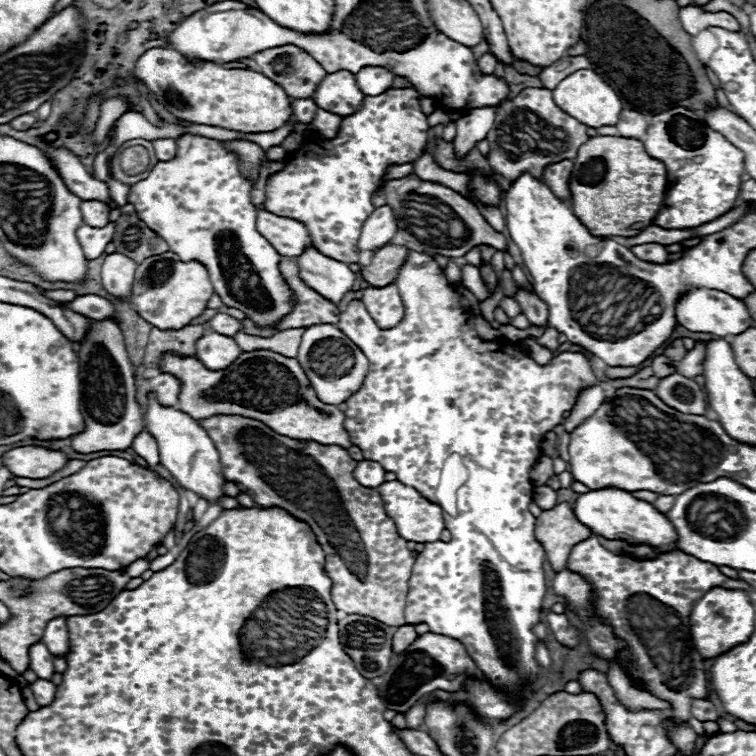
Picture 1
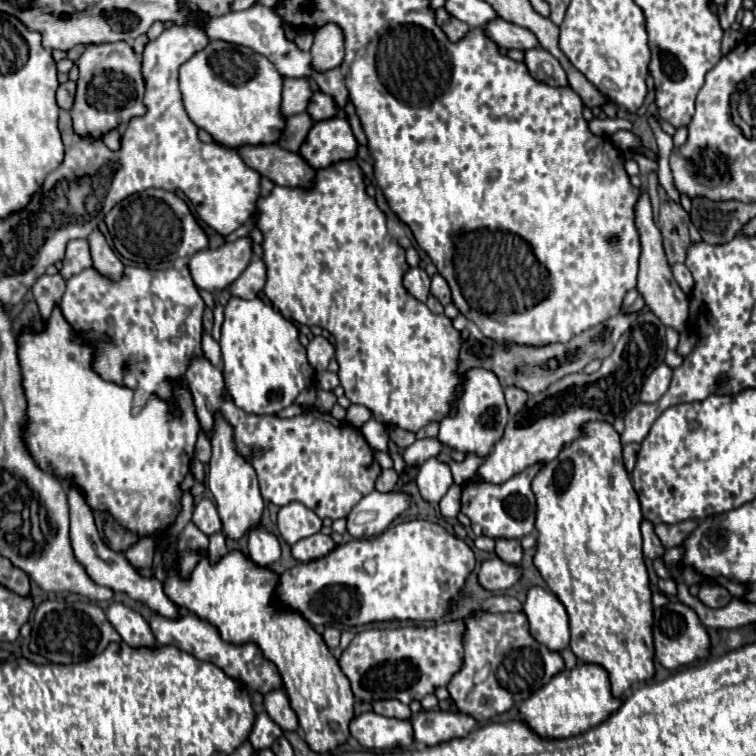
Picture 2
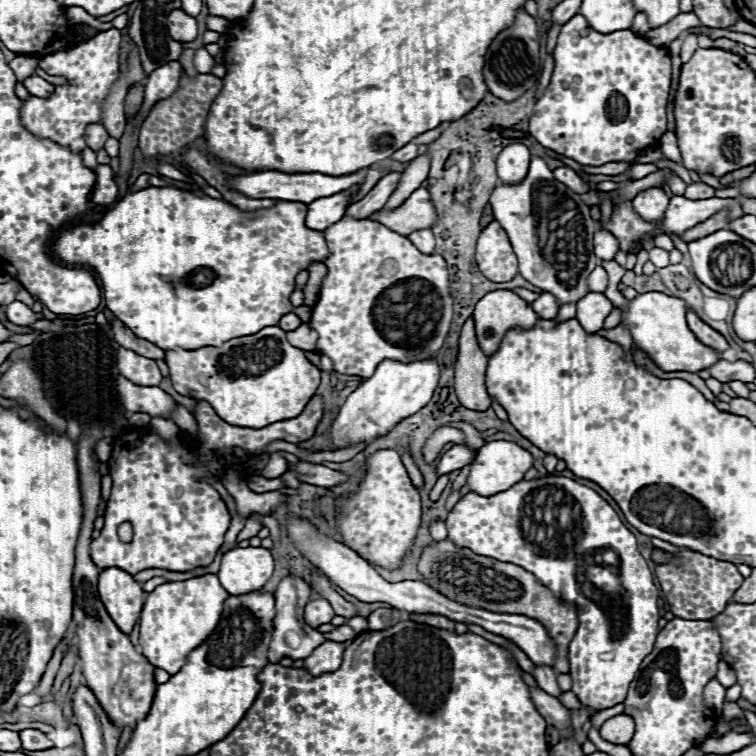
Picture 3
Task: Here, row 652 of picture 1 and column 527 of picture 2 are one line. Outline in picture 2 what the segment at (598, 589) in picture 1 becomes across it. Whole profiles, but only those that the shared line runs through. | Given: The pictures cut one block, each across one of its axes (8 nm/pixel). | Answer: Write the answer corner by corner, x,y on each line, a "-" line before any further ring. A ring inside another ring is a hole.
478,610
474,618
466,620
464,666
450,680
448,692
462,714
472,716
476,722
486,722
492,716
502,714
530,698
532,692
540,690
554,674
562,670
562,656
550,652
544,644
530,636
524,612
490,614

